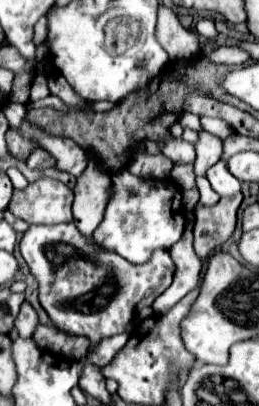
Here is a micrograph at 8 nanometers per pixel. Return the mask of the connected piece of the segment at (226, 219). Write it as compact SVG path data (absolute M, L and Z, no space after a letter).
M239 193L235 197L221 197L221 201L211 207L195 207L195 253L201 261L233 235L241 201L243 195Z

